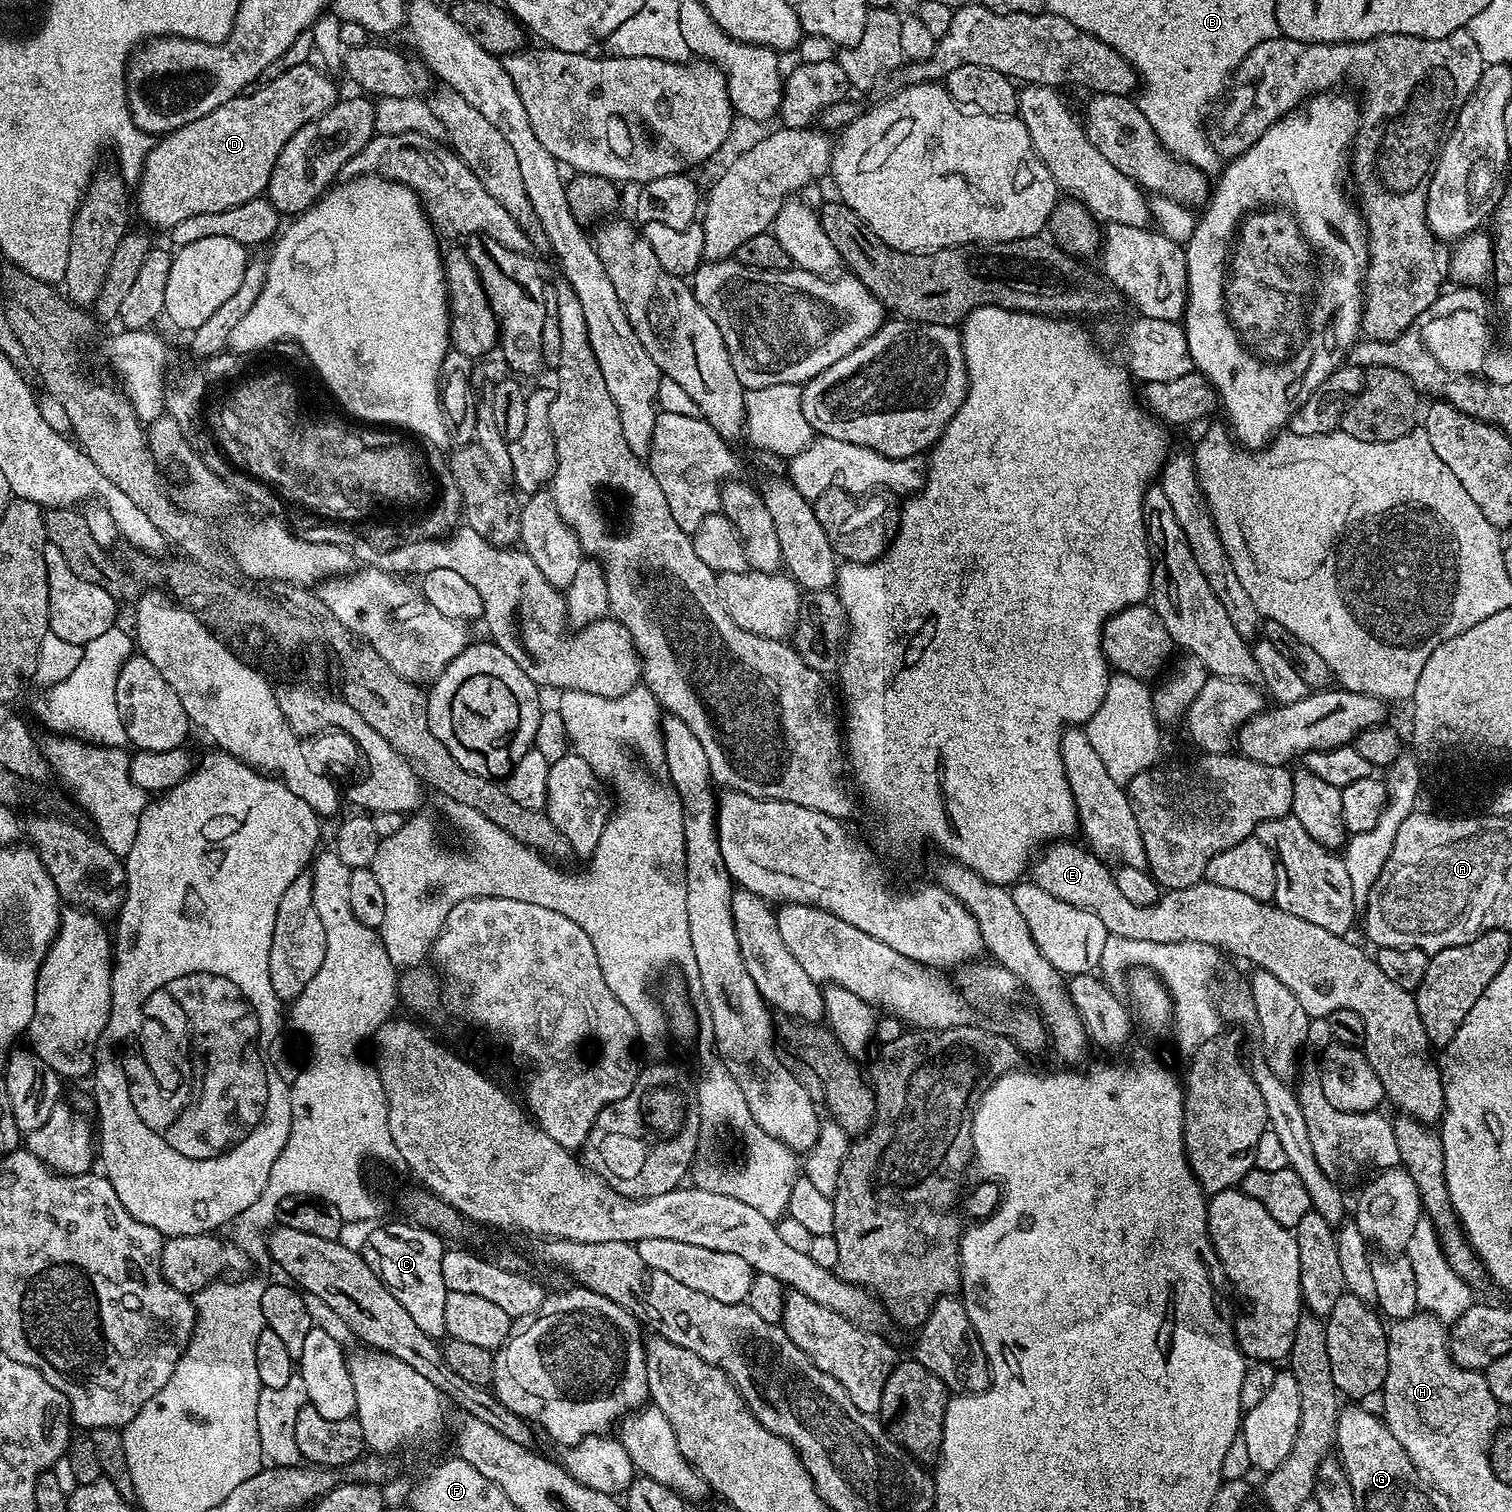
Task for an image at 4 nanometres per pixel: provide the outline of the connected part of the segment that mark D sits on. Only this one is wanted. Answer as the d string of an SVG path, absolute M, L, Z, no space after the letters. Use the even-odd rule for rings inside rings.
M307 62L287 69L284 73L278 74L273 80L263 82L241 95L230 98L230 102L222 102L222 106L210 110L210 114L206 114L189 124L183 124L180 128L176 128L170 133L161 135L153 143L152 149L148 151L148 156L144 159L144 169L141 170L140 179L134 188L134 208L135 211L136 208L140 211L141 218L152 228L171 230L178 222L182 222L182 218L190 218L194 214L230 210L234 206L242 206L242 202L250 202L263 197L268 190L270 174L274 170L274 162L278 162L278 154L282 154L282 146L286 146L286 142L290 142L290 138L294 138L294 134L298 134L298 130L302 130L302 126L314 122L314 118L326 114L326 110L330 110L336 105L338 93L336 93L335 86L332 85L331 78L323 76L318 69L311 68L311 66L312 64Z

